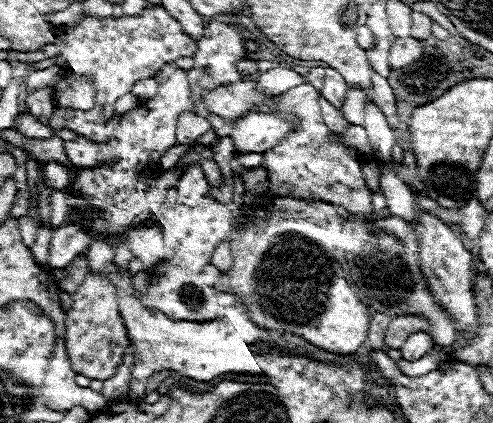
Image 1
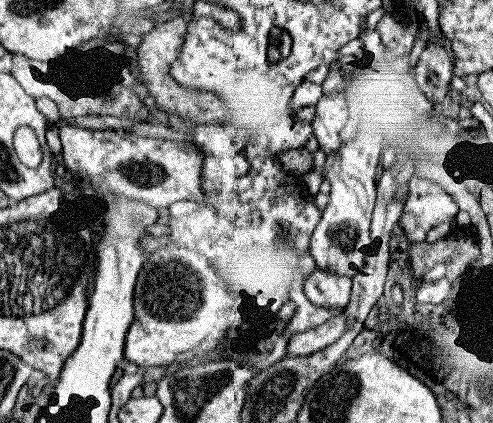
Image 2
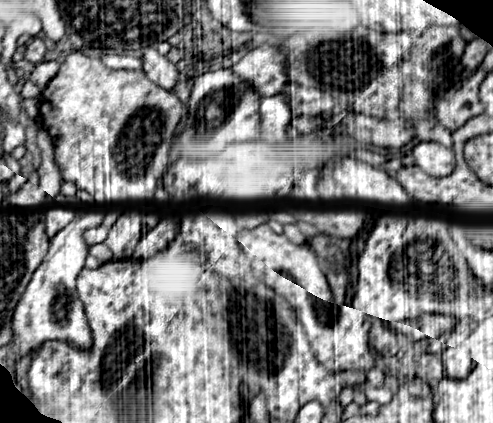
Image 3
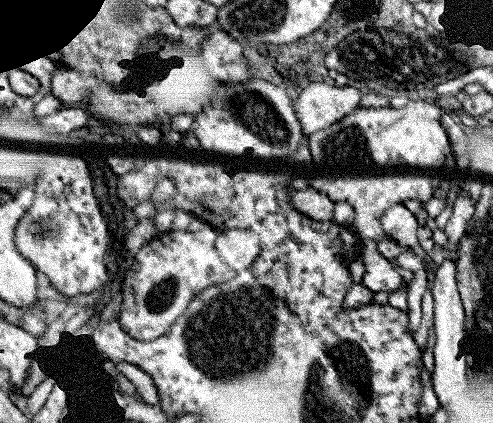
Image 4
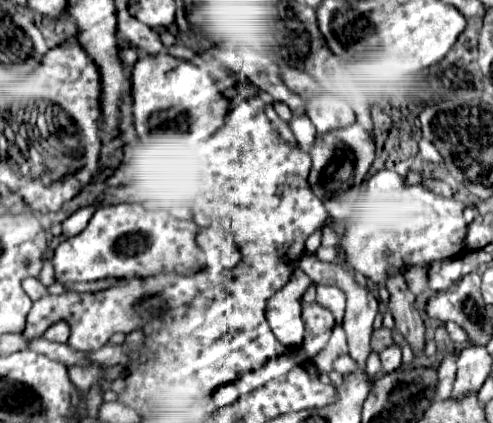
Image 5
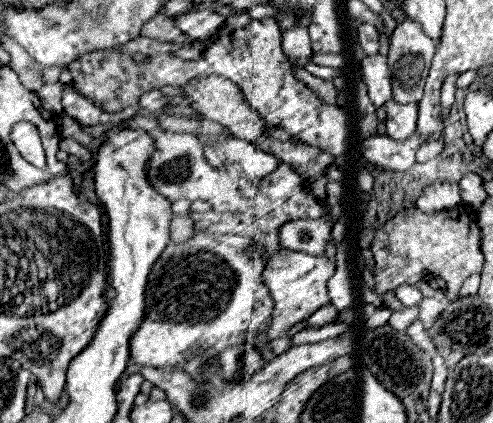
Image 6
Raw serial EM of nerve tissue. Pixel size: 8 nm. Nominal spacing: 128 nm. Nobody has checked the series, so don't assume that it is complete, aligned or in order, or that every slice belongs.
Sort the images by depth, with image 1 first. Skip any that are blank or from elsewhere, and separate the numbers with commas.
1, 6, 2, 5, 3, 4

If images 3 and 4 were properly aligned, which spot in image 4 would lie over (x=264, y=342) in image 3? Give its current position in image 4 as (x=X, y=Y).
(x=216, y=335)

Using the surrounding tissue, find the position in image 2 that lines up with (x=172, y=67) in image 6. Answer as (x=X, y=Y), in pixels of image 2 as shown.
(x=158, y=68)

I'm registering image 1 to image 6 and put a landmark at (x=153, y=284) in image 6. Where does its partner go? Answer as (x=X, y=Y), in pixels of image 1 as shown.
(x=284, y=317)

